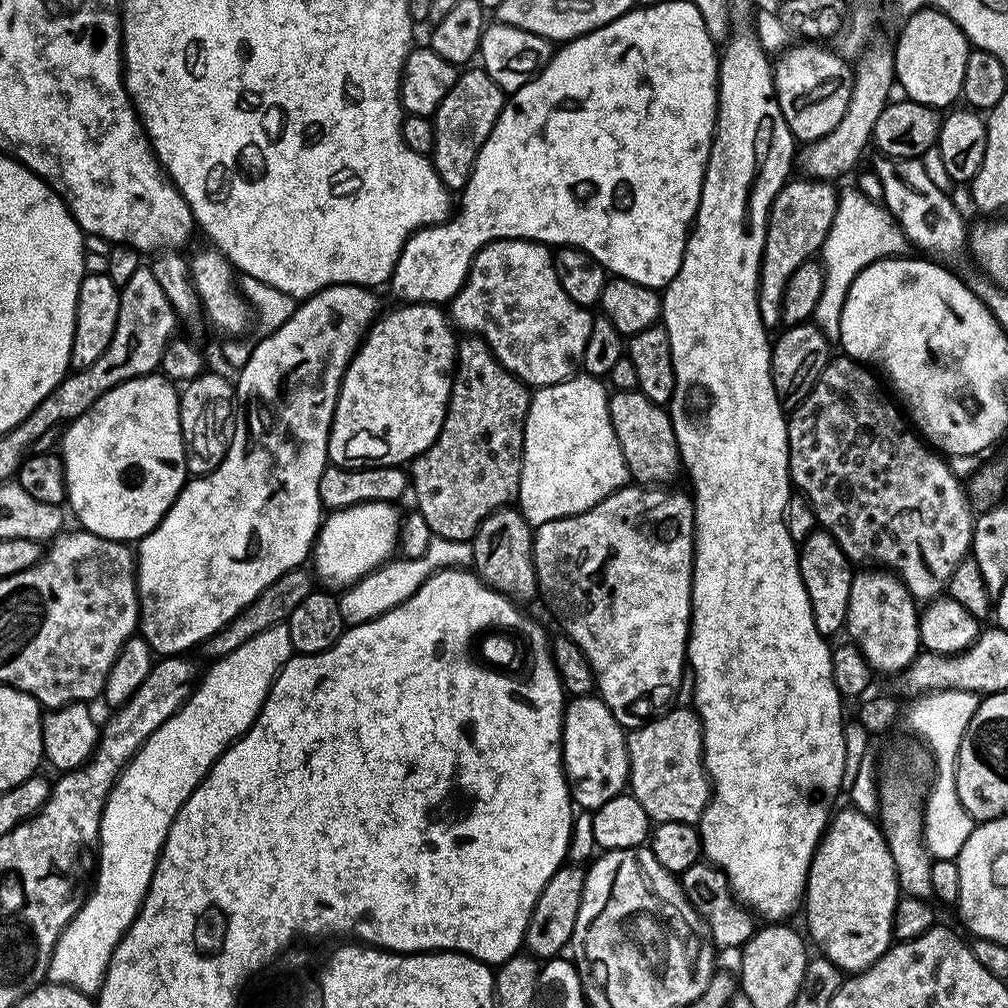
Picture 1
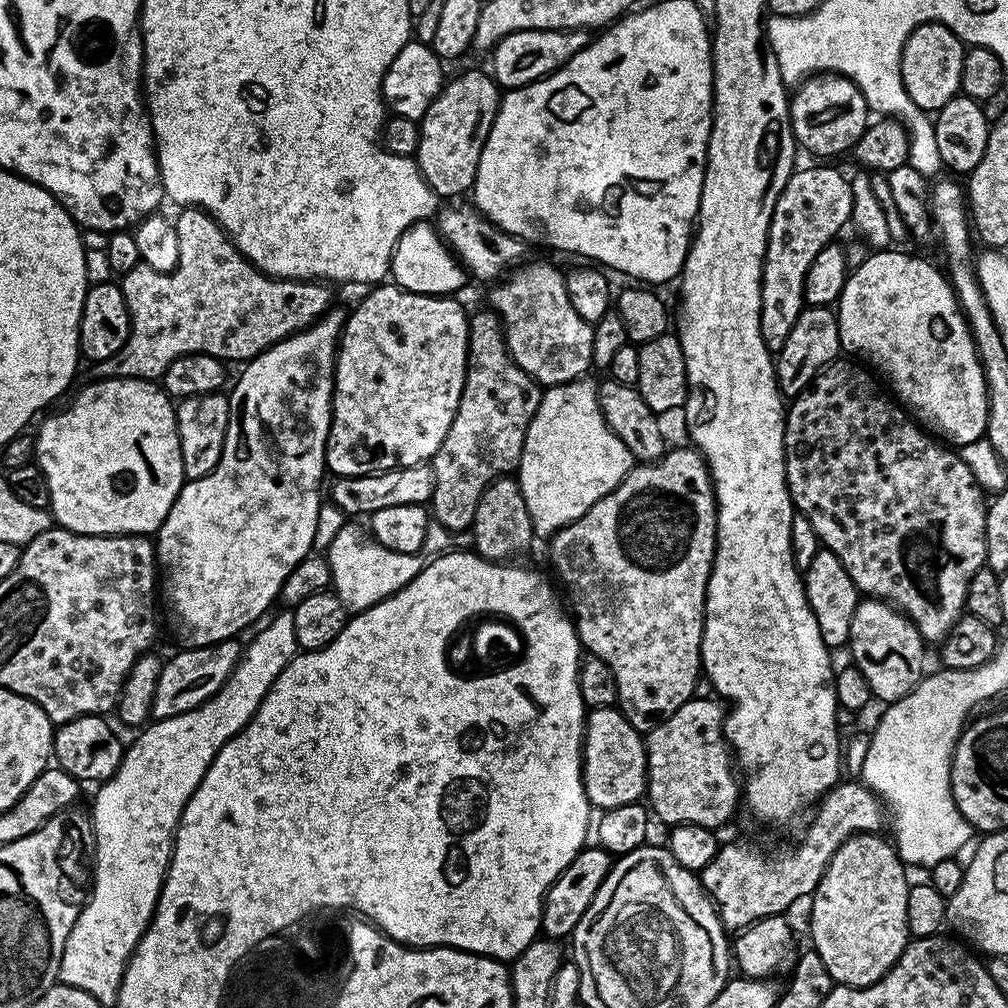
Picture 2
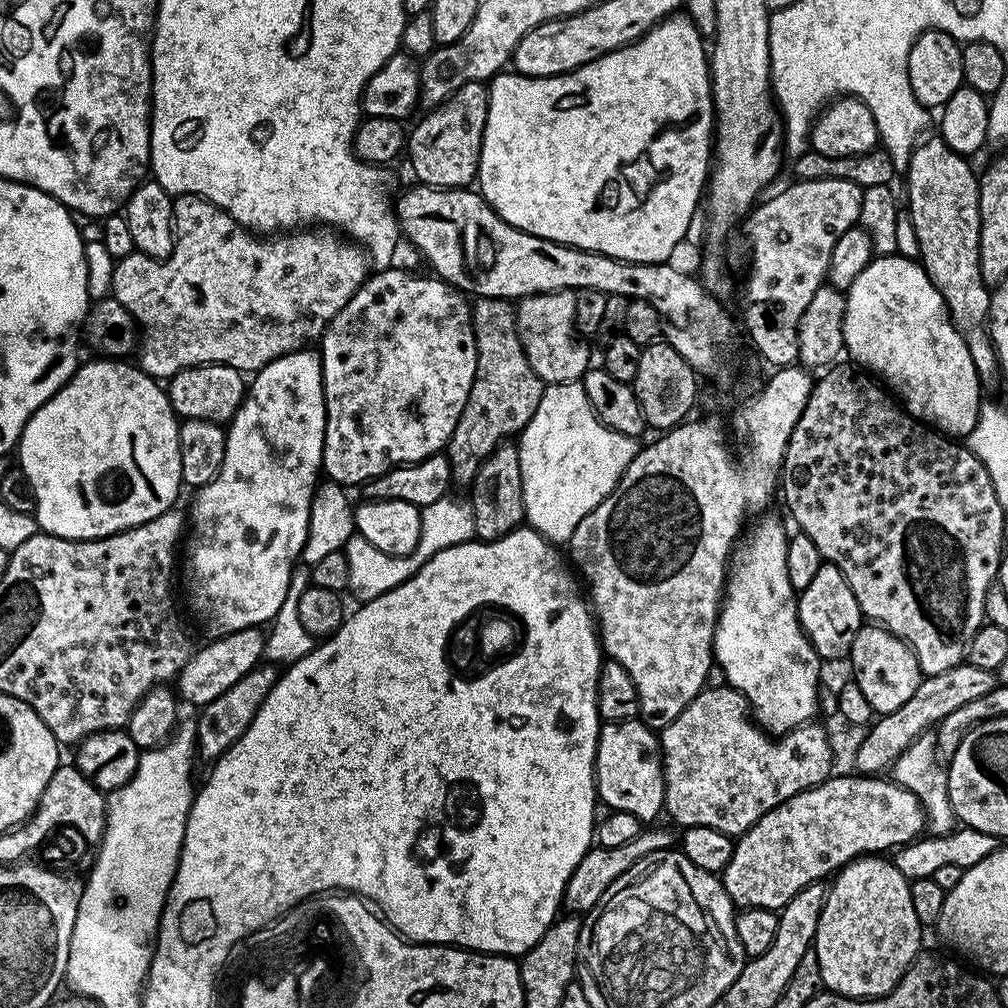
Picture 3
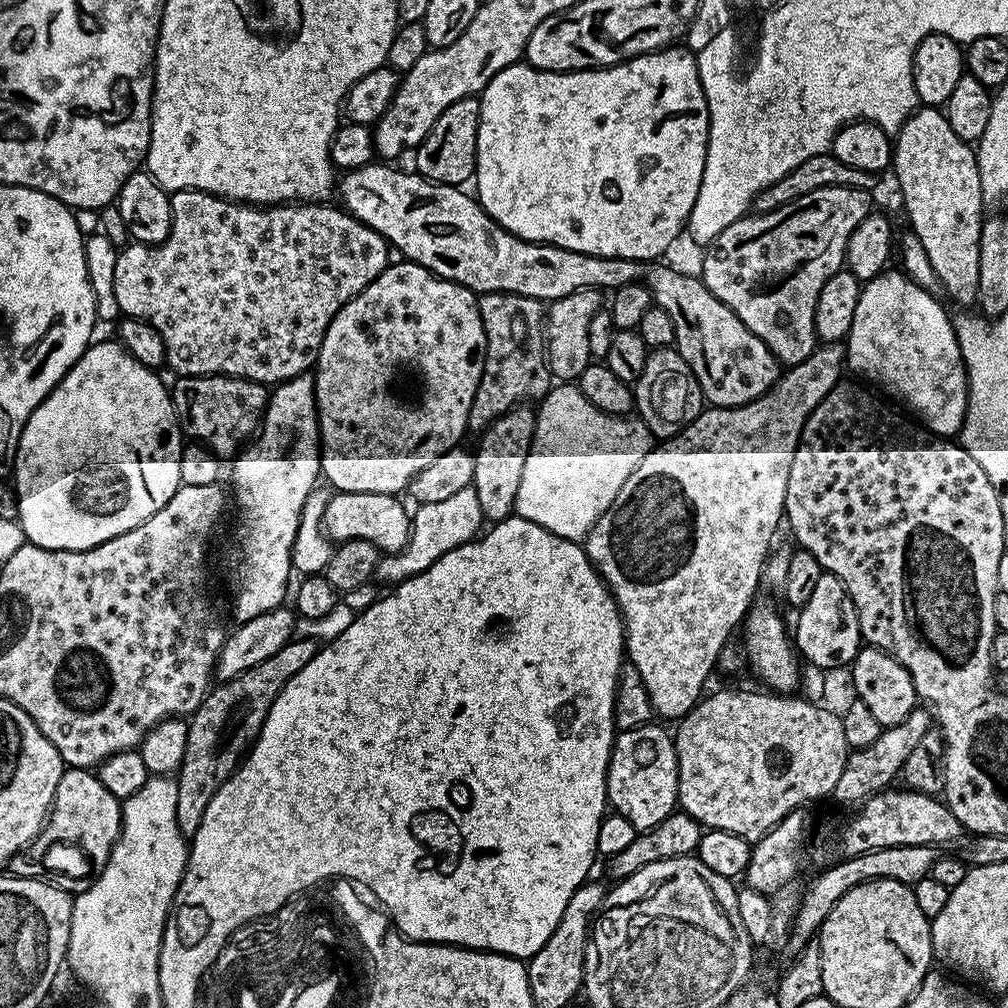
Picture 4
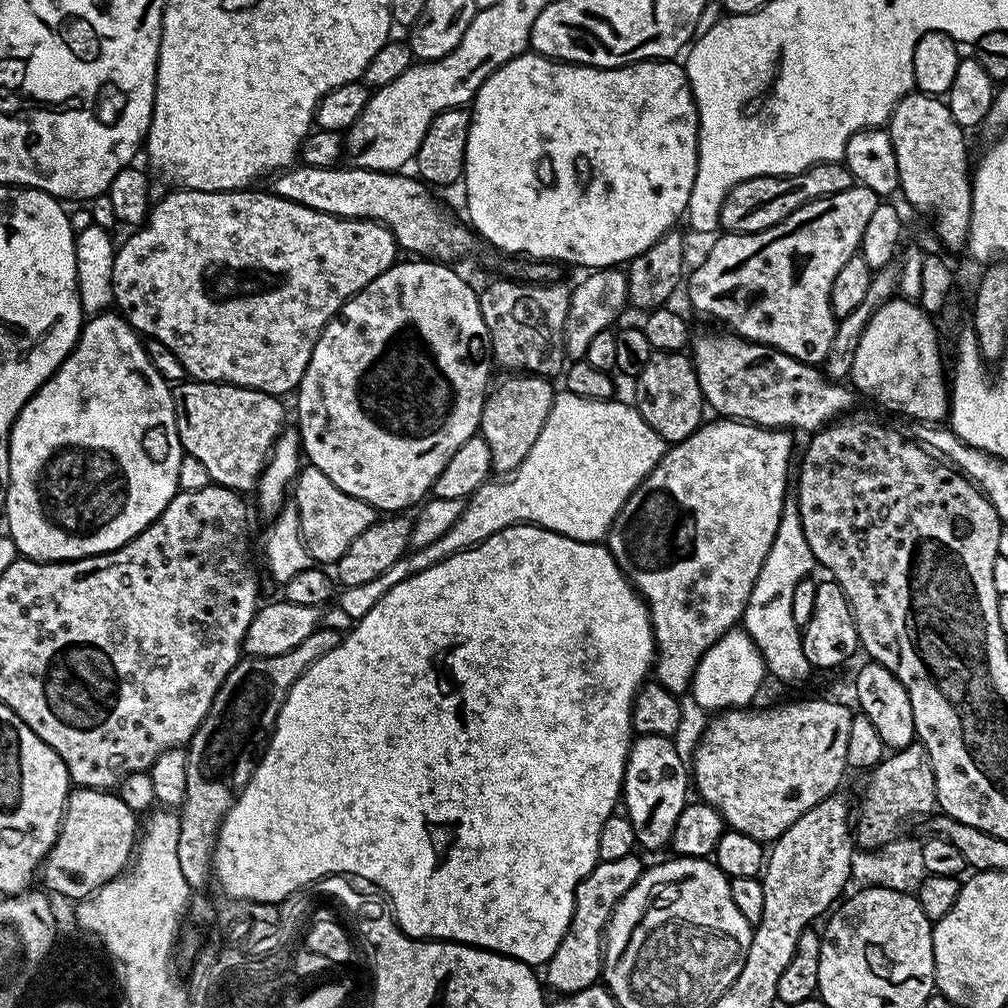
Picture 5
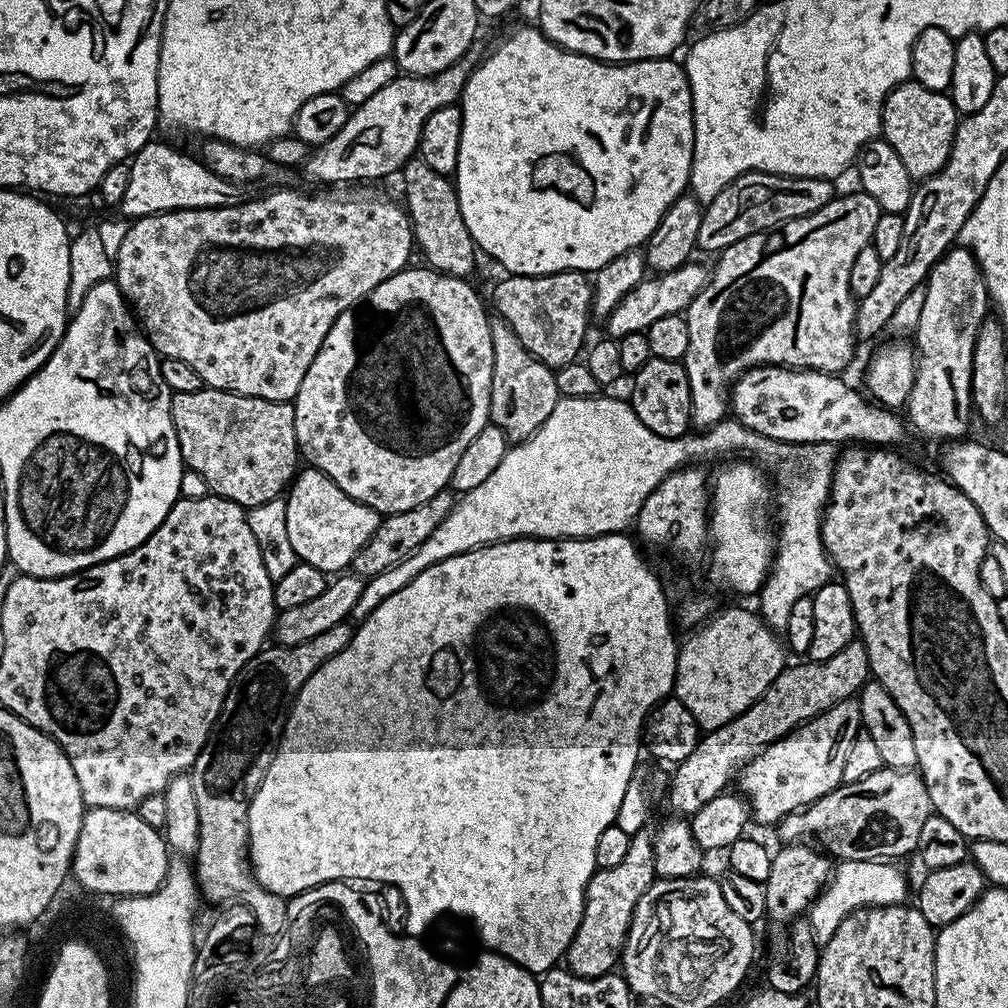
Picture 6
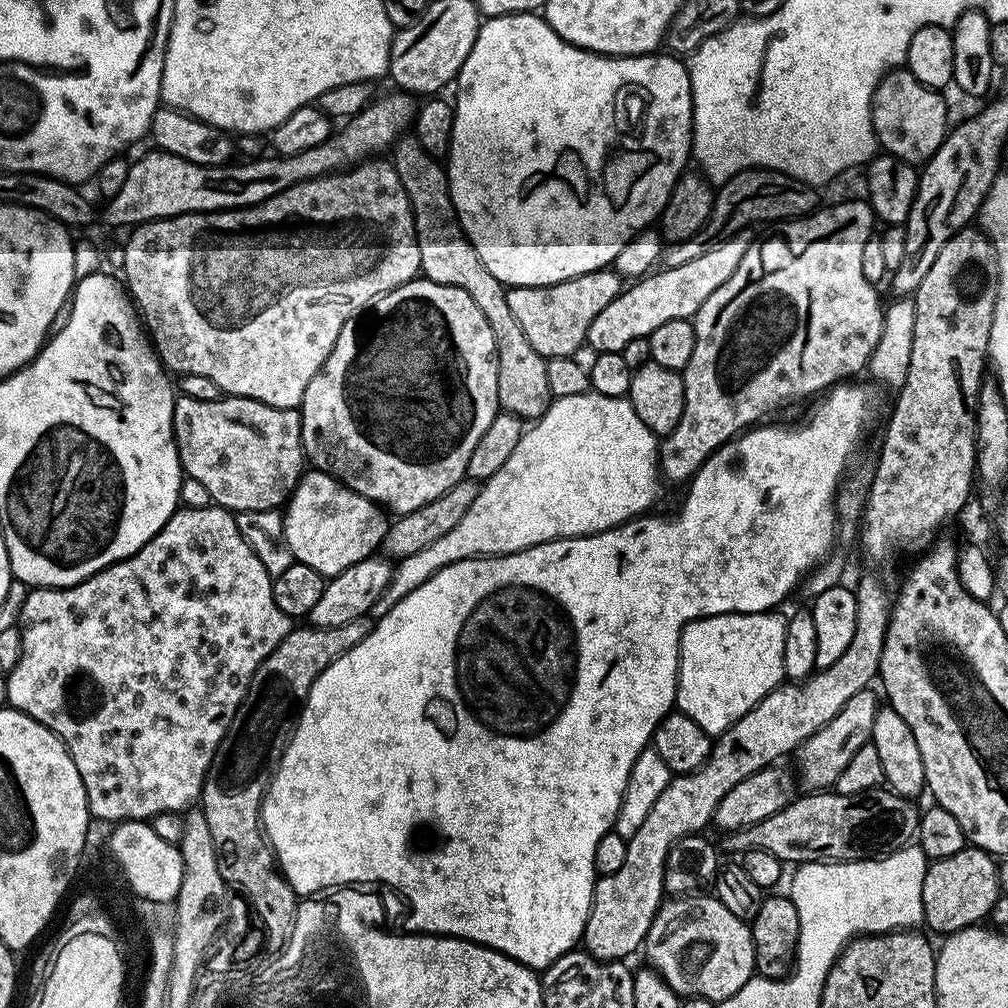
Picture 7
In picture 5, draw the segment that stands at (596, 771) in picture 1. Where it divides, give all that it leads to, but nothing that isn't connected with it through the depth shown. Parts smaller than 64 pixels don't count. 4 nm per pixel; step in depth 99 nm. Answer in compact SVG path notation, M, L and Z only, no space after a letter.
M636 736L632 743L628 746L628 757L626 758L626 766L624 767L624 787L622 789L622 812L627 816L628 821L634 826L636 831L636 843L641 849L649 848L650 851L656 852L659 848L667 849L672 843L672 831L678 822L678 814L682 814L685 804L690 800L690 768L684 760L680 757L678 749L672 745L673 741L666 736Z

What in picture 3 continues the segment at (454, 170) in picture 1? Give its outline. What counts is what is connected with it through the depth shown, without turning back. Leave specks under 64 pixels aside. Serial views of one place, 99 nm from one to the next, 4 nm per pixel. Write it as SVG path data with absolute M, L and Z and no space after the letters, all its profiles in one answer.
M466 82L450 98L429 107L428 112L406 136L406 156L412 159L412 172L429 188L468 188L480 170L480 147L486 130L488 84Z

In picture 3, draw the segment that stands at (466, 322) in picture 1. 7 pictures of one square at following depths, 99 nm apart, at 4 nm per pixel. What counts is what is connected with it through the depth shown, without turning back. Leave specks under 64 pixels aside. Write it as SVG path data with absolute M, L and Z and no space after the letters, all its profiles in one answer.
M576 292L525 296L516 308L516 322L526 358L545 385L570 384L579 381L588 371L588 348L584 345L587 343L576 331Z

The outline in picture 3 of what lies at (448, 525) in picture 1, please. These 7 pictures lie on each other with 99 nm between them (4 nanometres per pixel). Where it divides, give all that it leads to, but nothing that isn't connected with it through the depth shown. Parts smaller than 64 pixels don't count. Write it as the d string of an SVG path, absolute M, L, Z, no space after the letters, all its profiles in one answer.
M481 296L475 303L471 309L476 339L476 377L466 398L466 406L446 445L452 482L456 486L471 485L488 455L501 444L519 437L530 418L534 418L534 410L538 410L538 402L542 402L546 387L538 374L534 374L524 353L517 328L516 308L509 301L491 300L489 296Z

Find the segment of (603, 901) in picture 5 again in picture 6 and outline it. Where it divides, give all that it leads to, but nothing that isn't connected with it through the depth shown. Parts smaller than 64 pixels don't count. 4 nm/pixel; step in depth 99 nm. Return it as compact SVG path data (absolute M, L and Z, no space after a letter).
M631 833L630 850L618 866L597 868L584 891L584 913L566 953L566 967L575 976L606 976L621 963L632 915L646 890L657 879L654 866L653 833Z

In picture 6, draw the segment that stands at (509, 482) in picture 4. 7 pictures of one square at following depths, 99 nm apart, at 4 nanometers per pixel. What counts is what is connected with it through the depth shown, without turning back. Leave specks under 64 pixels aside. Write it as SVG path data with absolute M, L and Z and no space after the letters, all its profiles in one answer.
M499 318L492 320L492 345L494 370L490 386L489 421L496 424L510 442L529 440L540 429L542 422L554 414L554 406L561 400L555 371L531 356L526 346L522 346L510 331L508 324Z

